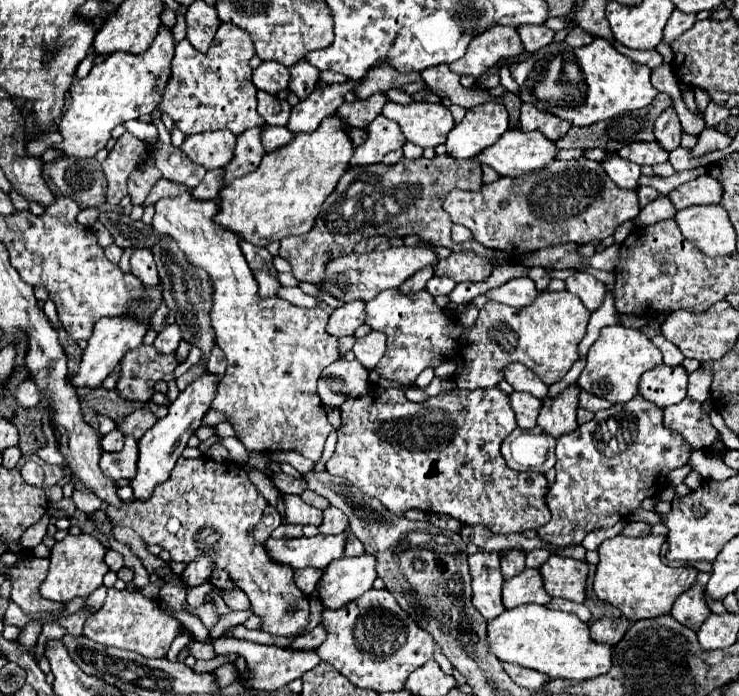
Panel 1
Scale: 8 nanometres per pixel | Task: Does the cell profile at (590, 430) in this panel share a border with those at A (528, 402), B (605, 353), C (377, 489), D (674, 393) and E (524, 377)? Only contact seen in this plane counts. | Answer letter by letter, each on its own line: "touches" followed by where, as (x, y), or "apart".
A: apart
B: touches (629, 399)
C: touches (547, 508)
D: touches (650, 401)
E: apart

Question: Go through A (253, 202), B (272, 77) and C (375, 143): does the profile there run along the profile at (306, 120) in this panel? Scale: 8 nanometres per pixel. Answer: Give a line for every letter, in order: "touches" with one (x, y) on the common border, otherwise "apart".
A: touches (316, 128)
B: apart
C: apart

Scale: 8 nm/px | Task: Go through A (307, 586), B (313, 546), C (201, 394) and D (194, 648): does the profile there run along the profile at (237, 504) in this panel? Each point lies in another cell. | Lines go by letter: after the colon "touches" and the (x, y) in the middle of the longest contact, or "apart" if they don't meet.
A: touches (297, 586)
B: touches (275, 561)
C: touches (159, 483)
D: apart

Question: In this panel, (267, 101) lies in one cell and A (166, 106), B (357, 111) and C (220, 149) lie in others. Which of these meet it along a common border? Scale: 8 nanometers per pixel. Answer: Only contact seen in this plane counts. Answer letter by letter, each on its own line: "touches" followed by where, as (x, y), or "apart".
A: touches (258, 110)
B: apart
C: apart

